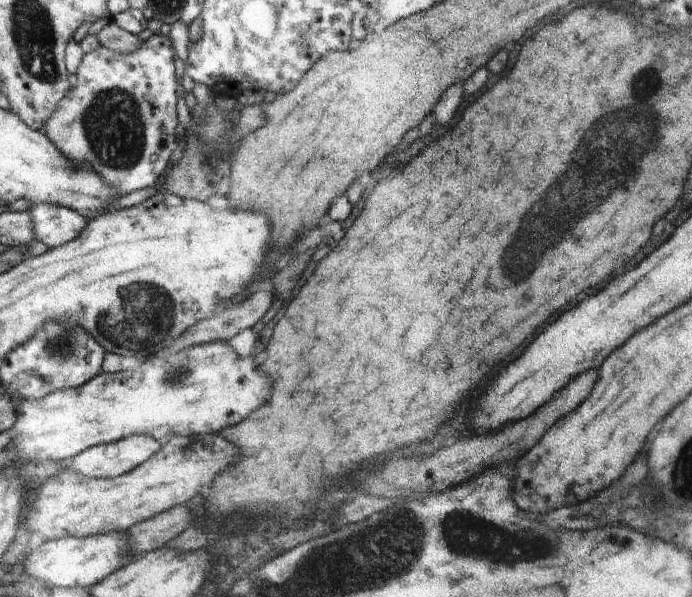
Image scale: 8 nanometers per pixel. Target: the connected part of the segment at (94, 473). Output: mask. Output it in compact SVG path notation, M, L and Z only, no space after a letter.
M148 435L91 446L74 456L70 468L90 478L116 478L149 460L160 450L161 441Z

